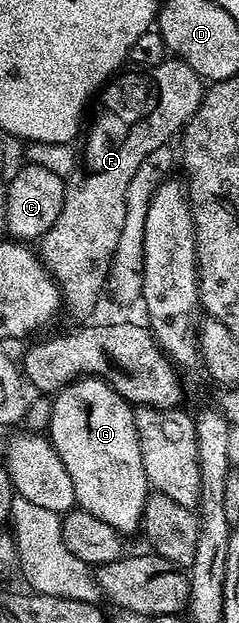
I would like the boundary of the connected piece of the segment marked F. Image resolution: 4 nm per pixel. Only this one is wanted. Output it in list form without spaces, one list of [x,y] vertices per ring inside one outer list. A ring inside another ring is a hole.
[[[176,56],[166,57],[165,61],[155,64],[155,68],[126,69],[118,73],[100,91],[96,99],[97,115],[94,116],[93,123],[89,126],[89,135],[85,138],[85,154],[83,150],[79,158],[79,172],[74,173],[66,181],[63,208],[55,224],[51,224],[51,228],[39,239],[41,245],[39,257],[61,291],[64,309],[66,311],[69,309],[75,317],[87,317],[96,308],[97,297],[102,297],[106,289],[109,266],[119,243],[120,232],[123,231],[127,211],[127,186],[132,176],[138,171],[139,164],[144,162],[149,152],[155,151],[155,148],[160,146],[170,145],[180,135],[193,113],[199,108],[205,91],[203,79]]]

